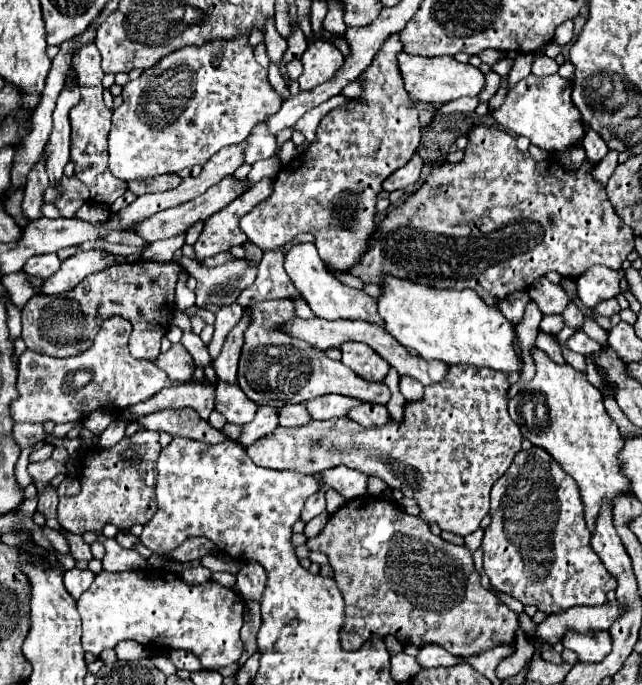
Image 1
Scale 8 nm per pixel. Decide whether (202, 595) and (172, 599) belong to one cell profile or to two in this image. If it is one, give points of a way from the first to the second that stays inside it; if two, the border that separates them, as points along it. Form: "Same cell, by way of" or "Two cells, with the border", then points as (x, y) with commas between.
Same cell, by way of (187, 602)

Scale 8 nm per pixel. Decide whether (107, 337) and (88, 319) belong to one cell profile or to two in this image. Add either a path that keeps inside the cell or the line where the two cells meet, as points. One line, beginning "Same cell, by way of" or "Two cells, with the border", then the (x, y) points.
Two cells, with the border (83, 352), (95, 342), (95, 335), (100, 331), (102, 324), (108, 318), (117, 316), (129, 320), (132, 325), (129, 342), (130, 354)

